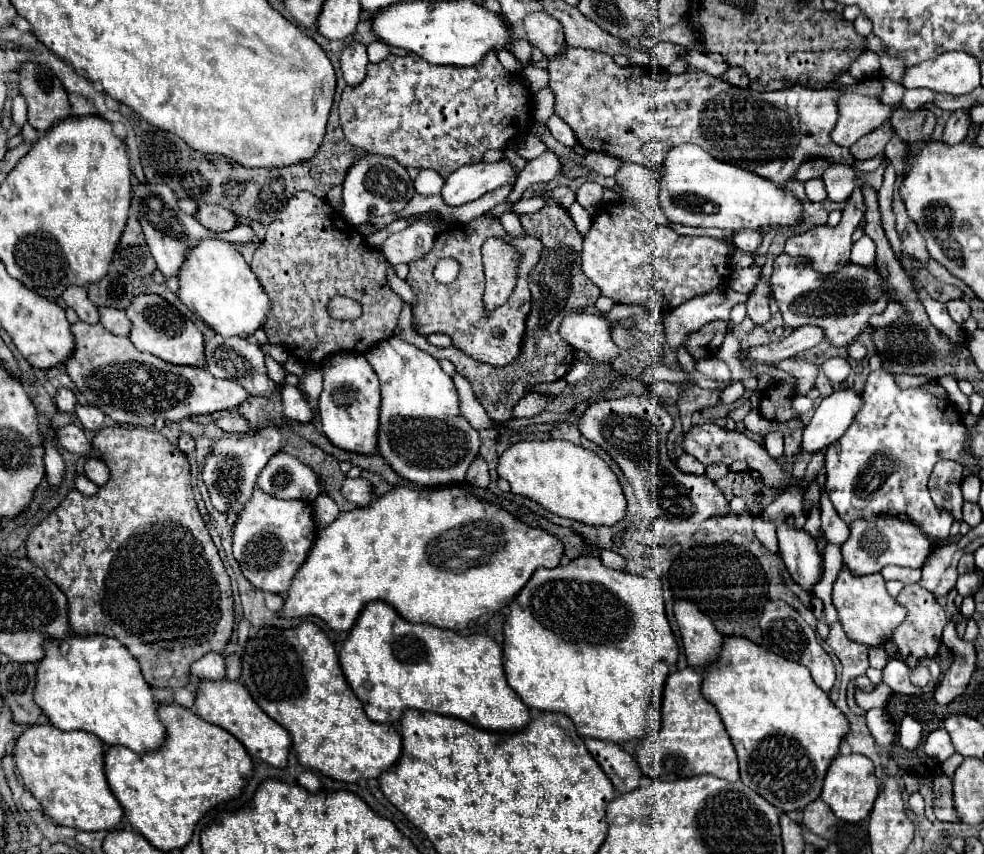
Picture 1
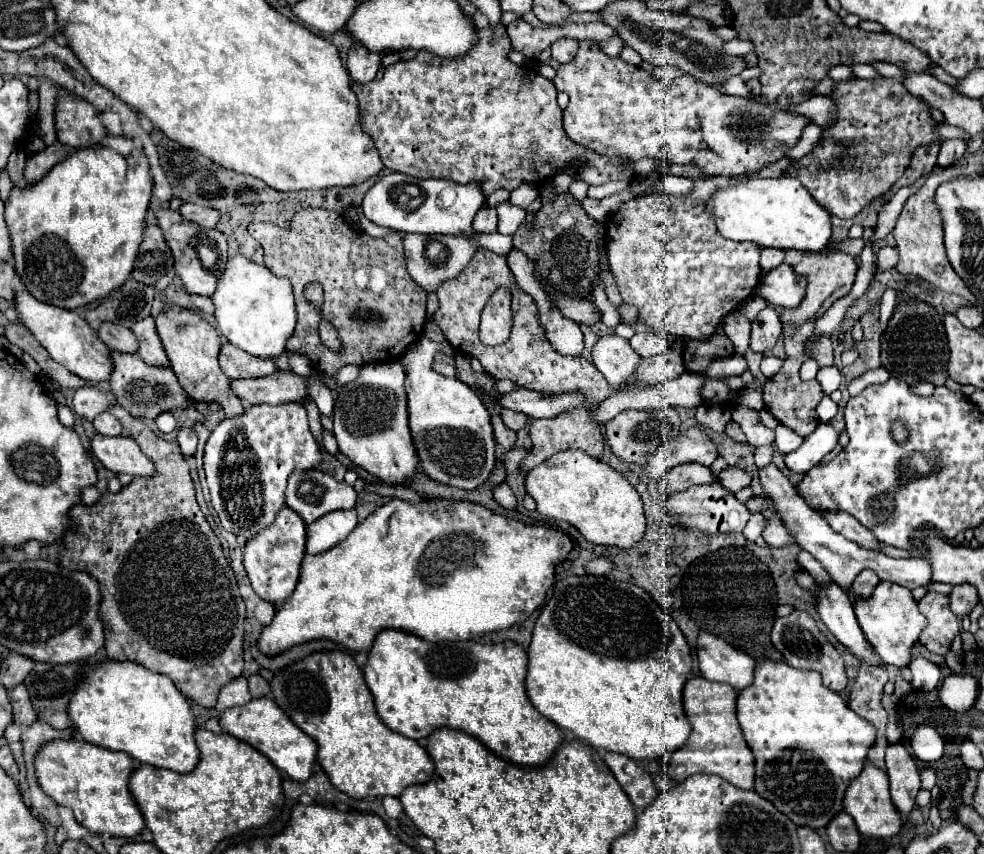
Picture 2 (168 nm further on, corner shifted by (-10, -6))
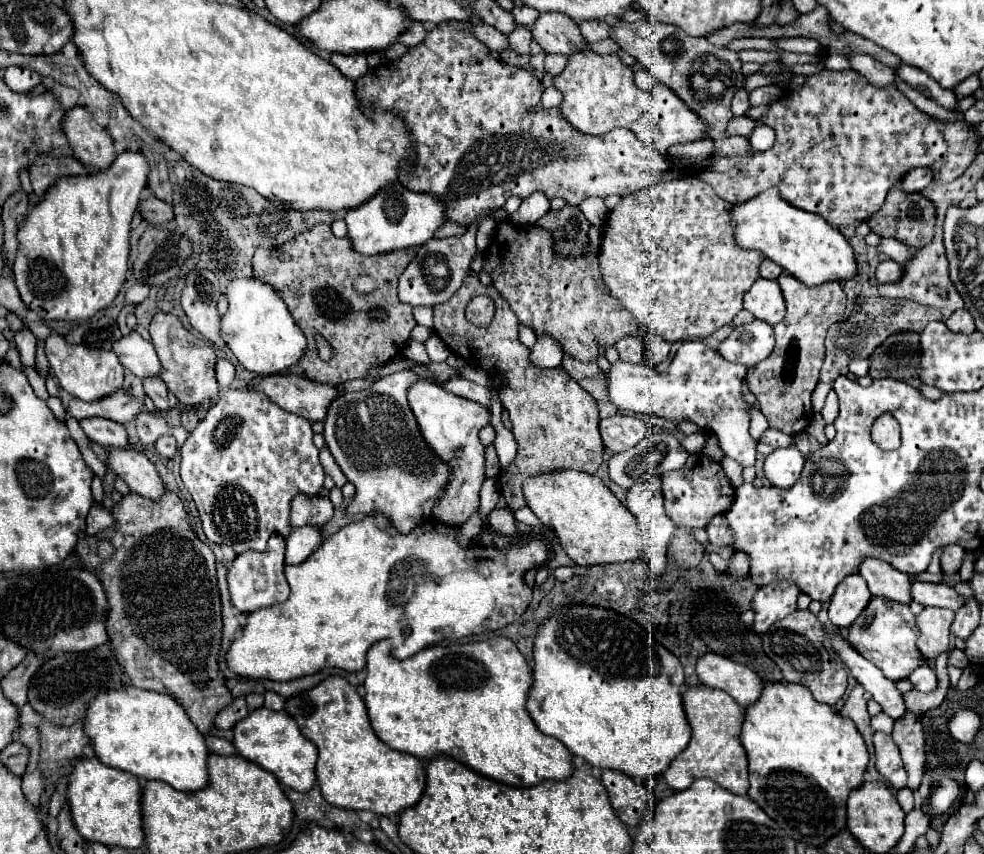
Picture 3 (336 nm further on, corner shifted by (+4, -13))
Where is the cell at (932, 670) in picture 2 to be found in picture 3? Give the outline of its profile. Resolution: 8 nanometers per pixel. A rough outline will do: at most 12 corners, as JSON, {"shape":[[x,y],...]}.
{"shape":[[918,667],[908,681],[928,693],[936,687],[932,667]]}

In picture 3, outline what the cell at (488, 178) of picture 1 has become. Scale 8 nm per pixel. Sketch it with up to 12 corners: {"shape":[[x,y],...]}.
{"shape":[[402,183],[348,209],[364,255],[418,247],[446,223],[432,193]]}

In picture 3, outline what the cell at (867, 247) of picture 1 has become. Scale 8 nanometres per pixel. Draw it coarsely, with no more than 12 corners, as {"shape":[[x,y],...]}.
{"shape":[[892,259],[876,267],[878,281],[894,281],[902,275],[902,265]]}

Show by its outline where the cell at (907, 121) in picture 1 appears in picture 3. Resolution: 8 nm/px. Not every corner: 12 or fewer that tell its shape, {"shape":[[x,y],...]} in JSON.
{"shape":[[902,181],[866,223],[910,247],[930,243],[934,207]]}

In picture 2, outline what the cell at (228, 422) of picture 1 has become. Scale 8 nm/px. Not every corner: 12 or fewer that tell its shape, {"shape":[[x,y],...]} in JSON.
{"shape":[[196,312],[156,316],[164,350],[190,400],[242,414],[218,366],[220,334]]}

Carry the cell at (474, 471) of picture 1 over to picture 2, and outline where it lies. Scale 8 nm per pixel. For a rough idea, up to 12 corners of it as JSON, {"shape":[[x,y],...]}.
{"shape":[[508,484],[494,488],[494,500],[508,510],[516,510],[516,496]]}

